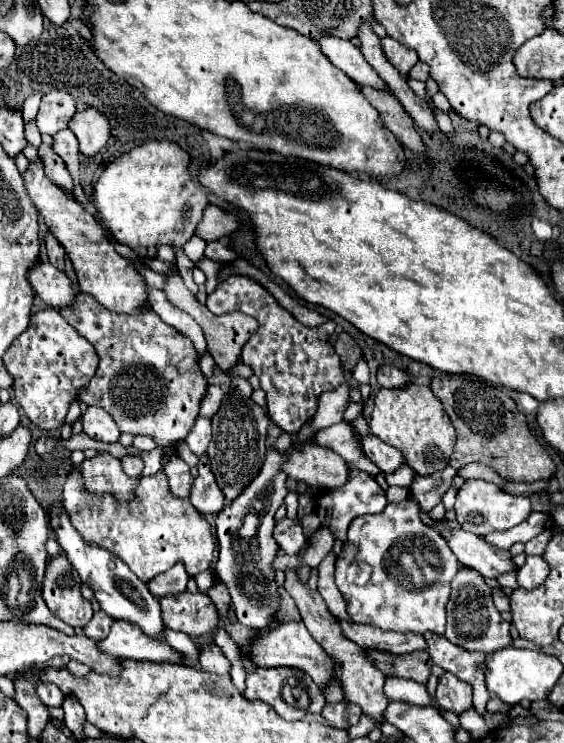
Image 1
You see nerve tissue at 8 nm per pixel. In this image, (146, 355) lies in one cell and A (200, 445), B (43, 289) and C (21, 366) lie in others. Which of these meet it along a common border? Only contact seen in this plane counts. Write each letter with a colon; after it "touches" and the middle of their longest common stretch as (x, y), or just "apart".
A: touches (191, 428)
B: touches (70, 303)
C: touches (87, 341)

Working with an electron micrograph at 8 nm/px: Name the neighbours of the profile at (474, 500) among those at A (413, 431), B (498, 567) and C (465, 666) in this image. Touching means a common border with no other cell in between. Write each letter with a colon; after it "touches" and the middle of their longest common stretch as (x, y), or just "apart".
A: apart
B: touches (471, 532)
C: apart

